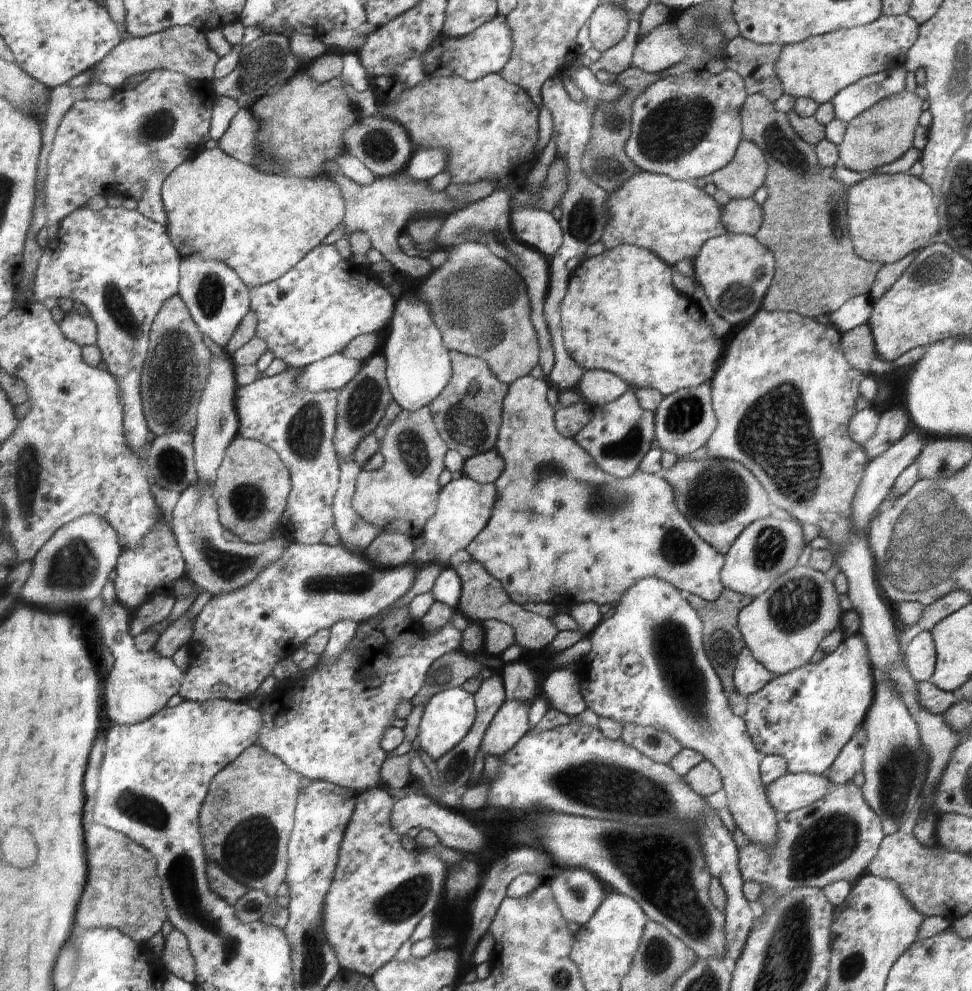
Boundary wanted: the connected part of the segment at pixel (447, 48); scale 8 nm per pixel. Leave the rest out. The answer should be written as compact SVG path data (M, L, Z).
M496 14L490 22L484 22L482 26L474 29L468 36L452 38L446 33L435 40L430 48L423 54L424 68L427 76L464 78L468 82L483 79L492 73L503 70L508 60L511 59L511 51L514 50L514 38L511 26L507 18Z

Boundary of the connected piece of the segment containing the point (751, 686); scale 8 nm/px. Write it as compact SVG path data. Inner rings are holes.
M744 648L739 655L738 666L734 672L736 691L742 696L749 697L764 688L775 676L754 658L748 648Z

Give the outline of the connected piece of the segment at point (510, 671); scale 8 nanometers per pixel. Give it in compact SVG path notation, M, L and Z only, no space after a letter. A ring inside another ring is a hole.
M522 660L504 662L502 680L505 688L505 700L520 700L528 706L537 700L536 678L526 662Z

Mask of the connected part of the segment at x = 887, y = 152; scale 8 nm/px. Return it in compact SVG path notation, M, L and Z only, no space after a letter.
M902 91L880 100L848 123L846 136L838 146L839 165L858 172L872 172L882 164L890 164L900 158L914 140L918 118L922 114L922 99L914 92Z

